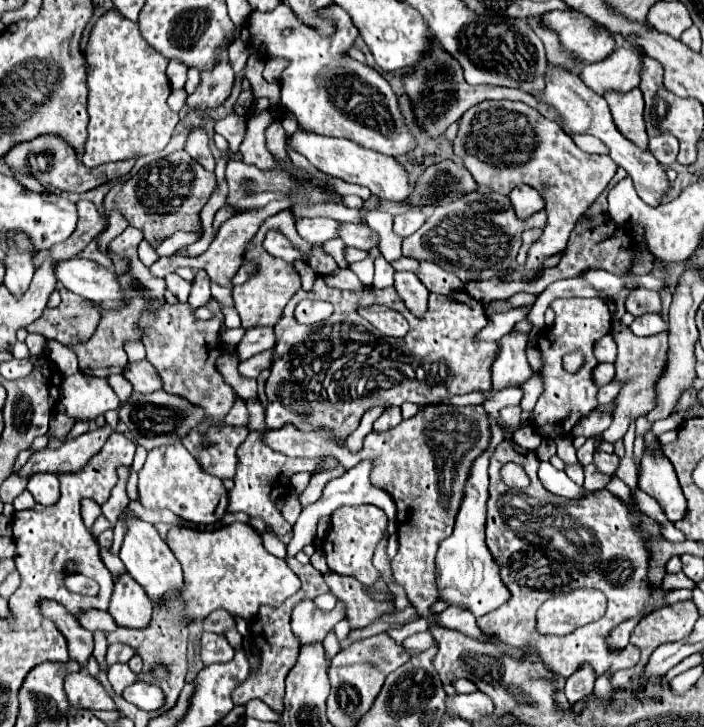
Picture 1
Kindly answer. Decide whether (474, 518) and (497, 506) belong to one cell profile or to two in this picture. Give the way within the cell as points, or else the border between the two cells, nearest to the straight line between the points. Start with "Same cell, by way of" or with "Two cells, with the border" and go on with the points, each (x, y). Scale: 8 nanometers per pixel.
Two cells, with the border (500, 567), (494, 560), (494, 555), (485, 541), (485, 525), (488, 514), (487, 503), (489, 498), (489, 459), (492, 452), (494, 452)

